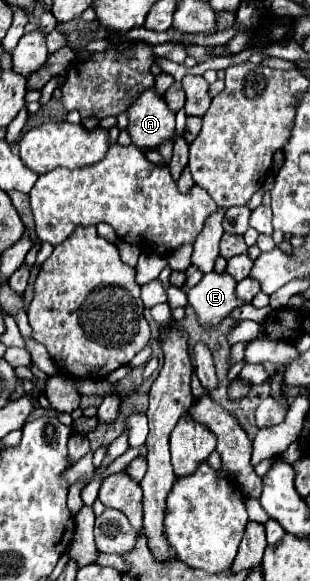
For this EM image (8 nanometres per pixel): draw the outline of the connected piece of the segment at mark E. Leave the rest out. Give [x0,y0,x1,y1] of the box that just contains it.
[186,273,244,329]

